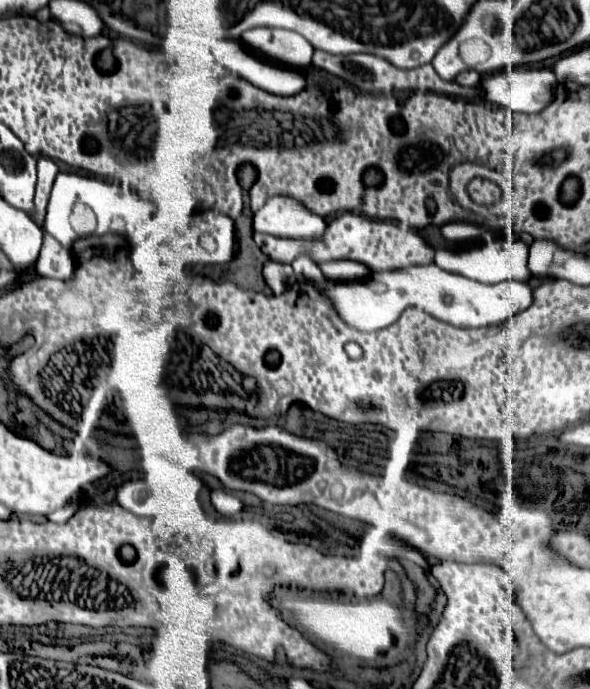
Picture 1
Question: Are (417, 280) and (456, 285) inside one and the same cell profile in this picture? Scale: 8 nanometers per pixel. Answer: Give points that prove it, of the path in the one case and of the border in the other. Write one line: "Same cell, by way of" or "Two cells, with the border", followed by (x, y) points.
Same cell, by way of (435, 282)

